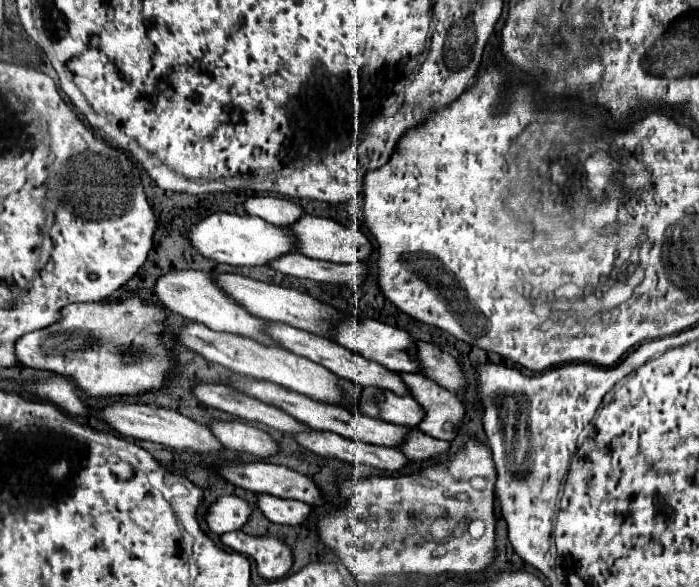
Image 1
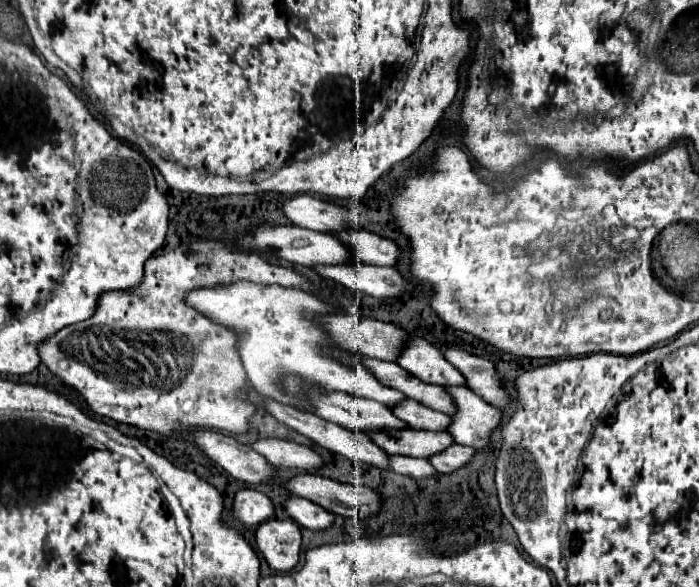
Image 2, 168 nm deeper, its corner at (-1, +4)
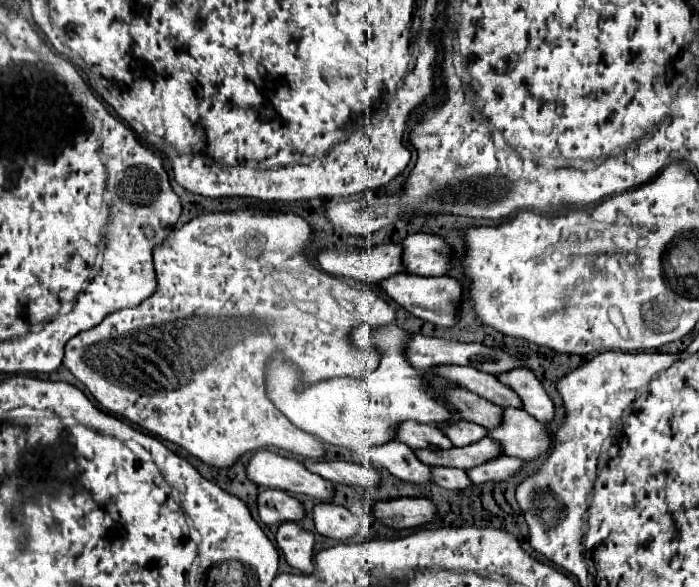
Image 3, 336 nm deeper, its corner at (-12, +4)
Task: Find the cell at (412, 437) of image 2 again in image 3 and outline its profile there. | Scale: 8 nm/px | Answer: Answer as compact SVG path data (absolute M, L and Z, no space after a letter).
M484 438L462 448L452 446L448 450L442 450L442 448L414 450L414 454L428 466L454 466L454 468L466 470L466 468L474 468L476 464L482 464L492 456L500 456L502 452L500 448L496 448L496 444L492 444L492 440Z

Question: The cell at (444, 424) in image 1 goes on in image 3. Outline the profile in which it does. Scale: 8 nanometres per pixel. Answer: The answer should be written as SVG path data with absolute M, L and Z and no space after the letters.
M514 406L502 408L502 422L488 430L488 438L496 440L506 456L520 460L532 460L550 446L546 426Z

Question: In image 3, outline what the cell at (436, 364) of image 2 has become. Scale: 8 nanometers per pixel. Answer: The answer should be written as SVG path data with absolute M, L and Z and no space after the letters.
M442 364L434 366L434 374L440 378L446 378L462 388L468 388L470 392L498 404L498 406L508 406L512 404L514 408L520 408L520 398L516 392L506 388L496 380L496 376L486 374L482 370L476 370L472 366L454 366L454 364Z

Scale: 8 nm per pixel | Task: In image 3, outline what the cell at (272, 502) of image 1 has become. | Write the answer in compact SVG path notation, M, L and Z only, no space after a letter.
M332 502L316 504L312 516L316 532L332 540L348 540L358 530L358 520L354 518L354 514L348 508Z

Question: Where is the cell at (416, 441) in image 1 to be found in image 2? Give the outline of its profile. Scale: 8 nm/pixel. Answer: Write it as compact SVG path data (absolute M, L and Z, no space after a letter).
M453 444L453 446L449 446L445 452L431 456L429 462L433 464L433 468L437 468L437 472L441 472L441 474L451 474L451 472L467 466L467 464L473 460L475 454L477 454L477 450L473 450L471 446Z

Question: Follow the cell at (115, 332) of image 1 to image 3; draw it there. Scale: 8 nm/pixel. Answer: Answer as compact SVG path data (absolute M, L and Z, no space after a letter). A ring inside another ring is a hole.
M238 210L238 212L202 214L202 216L194 218L194 220L190 220L180 230L172 230L170 236L166 238L166 242L154 250L154 268L156 268L156 276L158 276L156 294L150 296L148 300L144 300L136 308L126 308L126 310L120 310L120 312L114 312L112 316L106 316L96 328L90 328L90 330L84 330L84 332L76 334L66 344L64 366L90 390L90 394L106 410L110 410L112 414L124 416L126 420L130 420L132 424L138 424L142 430L148 430L154 436L160 436L164 440L170 440L170 442L182 446L192 456L200 458L202 462L206 462L210 466L216 466L216 468L232 466L238 456L242 456L246 452L252 452L252 450L262 450L262 448L268 448L268 446L282 448L282 450L292 452L292 454L302 456L302 458L322 458L324 456L322 444L314 436L310 436L308 432L302 432L292 422L288 422L288 418L268 400L266 388L264 388L264 366L266 366L268 356L264 356L264 348L272 348L272 352L282 348L284 354L292 362L296 362L300 366L306 382L318 382L318 380L326 380L326 378L334 378L334 376L364 376L366 368L368 368L366 354L358 352L348 342L348 332L352 330L352 326L360 326L360 324L378 326L378 324L394 322L394 310L370 286L352 288L344 280L340 280L336 276L330 276L330 274L326 274L322 270L316 270L308 262L308 258L302 254L302 250L304 250L304 246L306 246L306 242L310 238L312 238L312 232L310 232L308 222L302 220L296 214L266 216L266 214L252 212L252 210ZM152 364L160 372L142 372L146 368L152 368Z

